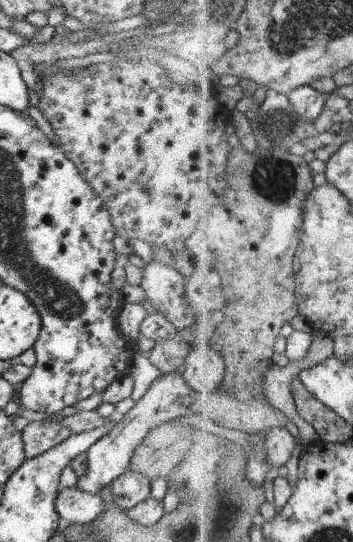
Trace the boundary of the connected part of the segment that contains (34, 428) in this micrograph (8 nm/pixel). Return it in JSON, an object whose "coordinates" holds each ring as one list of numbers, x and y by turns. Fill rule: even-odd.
{"coordinates":[[40,420,27,422,20,434,24,456,28,460,65,441,70,436,70,431,55,420]]}

